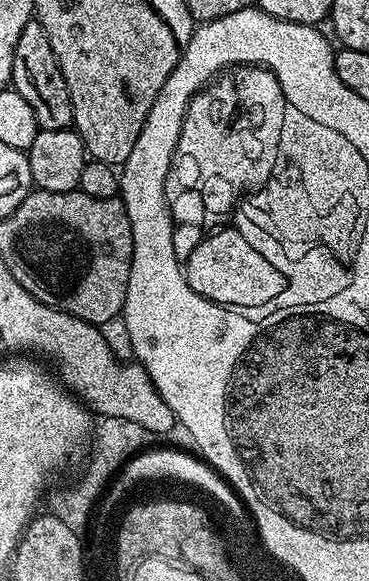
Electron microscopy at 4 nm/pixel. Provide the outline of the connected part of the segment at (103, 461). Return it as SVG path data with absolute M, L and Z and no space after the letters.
M103 417L96 424L95 435L97 450L93 453L83 481L78 483L72 493L63 491L55 494L48 507L50 514L59 517L60 521L67 525L72 532L80 535L86 532L91 521L89 515L97 499L104 496L107 486L114 477L131 458L152 446L155 441L155 437L145 430L143 425L139 425L135 421L128 421L126 418Z

